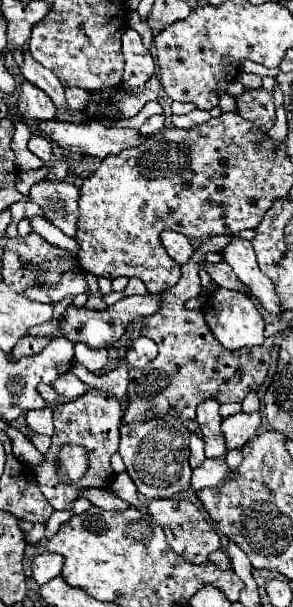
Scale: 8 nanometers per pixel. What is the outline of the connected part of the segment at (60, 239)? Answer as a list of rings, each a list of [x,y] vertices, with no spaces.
[[[33,217],[31,219],[31,227],[33,227],[33,231],[35,233],[39,233],[41,237],[45,237],[45,241],[49,241],[49,243],[53,243],[53,245],[57,245],[57,247],[61,247],[61,249],[67,249],[67,251],[71,251],[73,255],[77,255],[77,241],[73,239],[73,237],[67,237],[59,227],[55,227],[53,223],[49,223],[47,219],[43,219],[43,217]]]

